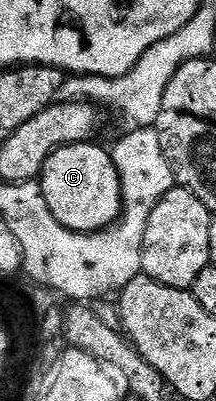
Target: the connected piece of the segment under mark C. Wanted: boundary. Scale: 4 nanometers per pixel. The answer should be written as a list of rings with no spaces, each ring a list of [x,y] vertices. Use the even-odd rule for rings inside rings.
[[[96,142],[72,143],[66,147],[59,147],[47,157],[43,165],[39,182],[41,196],[47,201],[47,209],[55,217],[58,225],[69,231],[104,231],[113,226],[121,218],[121,182],[113,164],[113,156],[108,150],[96,147]]]

